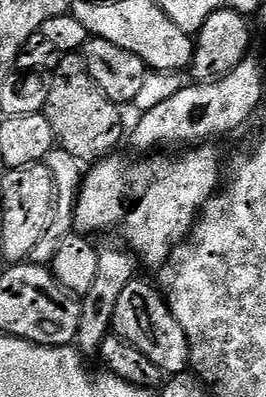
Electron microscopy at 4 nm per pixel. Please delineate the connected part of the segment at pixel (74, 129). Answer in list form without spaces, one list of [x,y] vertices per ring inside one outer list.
[[[63,55],[59,65],[56,66],[50,76],[48,102],[44,109],[44,115],[48,118],[48,122],[54,131],[57,147],[68,150],[68,154],[75,156],[80,162],[87,162],[86,160],[97,162],[106,159],[117,149],[114,147],[121,140],[124,140],[124,132],[122,136],[122,112],[123,109],[119,105],[113,104],[108,98],[108,94],[104,94],[104,90],[100,90],[100,86],[96,86],[96,82],[92,82],[92,74],[88,74],[81,55]]]

